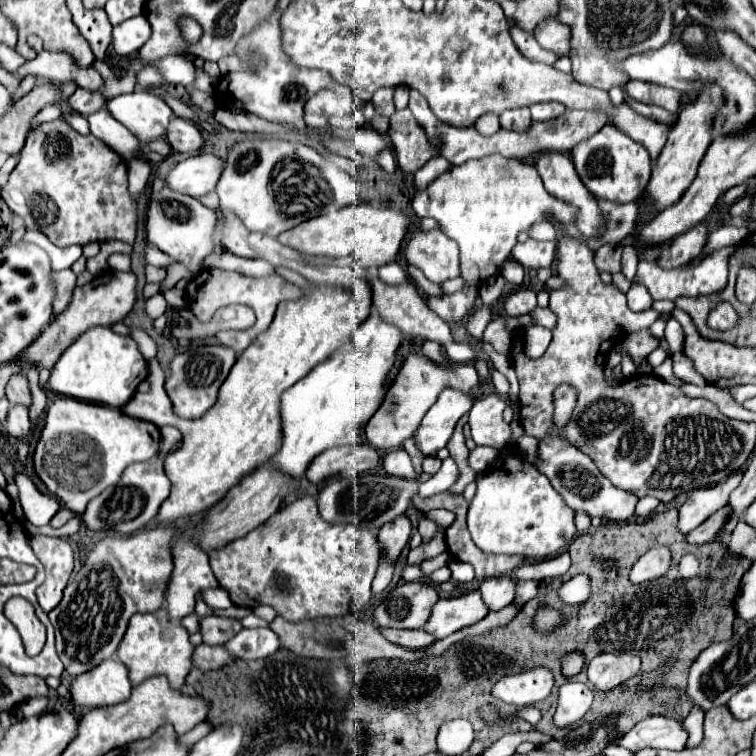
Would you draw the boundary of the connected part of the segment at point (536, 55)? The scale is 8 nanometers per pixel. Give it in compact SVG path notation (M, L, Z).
M509 20L509 28L511 28L511 36L513 36L513 42L517 46L517 50L529 58L529 60L537 60L537 62L543 62L543 64L553 64L557 60L557 54L555 52L549 52L545 48L541 48L537 44L537 40L533 38L531 32L525 32L521 30L513 20Z

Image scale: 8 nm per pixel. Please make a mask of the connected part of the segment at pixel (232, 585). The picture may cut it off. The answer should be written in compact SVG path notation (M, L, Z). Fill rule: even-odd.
M303 496L299 500L295 500L293 504L287 504L287 508L283 508L281 512L273 514L261 528L249 532L245 538L241 540L235 540L231 542L227 548L221 548L221 550L215 550L211 552L211 568L215 572L215 578L217 582L227 588L229 596L231 596L231 602L235 606L243 606L243 608L255 608L255 606L261 606L261 604L267 604L271 608L275 608L275 612L285 618L285 620L313 620L313 618L321 618L321 616L345 616L351 612L351 606L353 604L359 604L359 606L367 606L369 600L371 600L371 582L375 578L375 572L377 572L377 560L379 560L380 549L377 542L377 536L373 536L371 532L365 532L361 528L353 528L353 524L329 524L325 520L321 520L321 516L317 514L317 508L315 508L315 502L313 502L313 496Z

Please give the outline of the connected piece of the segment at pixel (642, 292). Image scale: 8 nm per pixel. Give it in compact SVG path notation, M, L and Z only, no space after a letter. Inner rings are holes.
M633 286L629 292L627 292L627 304L633 312L643 312L643 310L649 310L651 304L653 304L653 298L649 296L647 288L645 286Z

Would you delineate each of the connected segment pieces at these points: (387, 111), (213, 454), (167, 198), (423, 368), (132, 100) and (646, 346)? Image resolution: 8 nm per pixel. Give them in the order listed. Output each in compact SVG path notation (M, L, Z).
M381 88L373 94L373 106L375 106L375 112L381 114L381 116L391 116L395 112L395 106L393 106L393 88Z
M361 282L361 288L325 288L315 286L305 290L305 296L295 302L281 302L275 318L265 332L237 358L227 380L219 388L219 398L205 416L197 420L181 420L163 390L165 372L151 358L149 392L137 392L123 408L125 414L153 422L155 426L171 424L183 434L181 448L171 450L165 458L165 474L171 480L171 494L161 504L157 524L171 524L179 518L193 516L211 508L233 488L243 476L267 464L281 446L281 394L295 382L305 378L317 364L325 362L337 348L345 346L357 324L371 314L371 292Z
M167 184L159 192L155 190L151 192L147 210L147 240L161 252L175 258L179 264L187 266L187 268L167 268L167 278L161 282L159 288L161 294L171 290L179 280L191 280L193 276L197 276L197 272L201 272L201 260L207 254L211 254L215 246L213 240L215 224L217 224L217 214L195 198L185 196L181 192L173 192L173 188L169 188Z
M407 354L393 384L385 394L385 400L381 402L381 408L375 412L375 416L371 416L369 424L365 426L367 442L379 450L399 448L407 438L413 436L413 432L417 430L417 424L421 422L425 412L435 404L439 392L443 392L445 388L453 388L467 394L477 384L479 384L479 378L473 366L463 366L455 362L451 362L449 366L441 366L431 362L423 354Z
M147 90L115 96L107 102L107 110L143 144L165 136L167 124L173 118L173 110L165 100Z
M639 330L639 332L631 332L631 334L623 340L621 352L629 354L631 360L639 366L641 360L643 360L645 356L649 356L649 354L655 350L657 344L659 344L659 340L657 340L649 330Z

